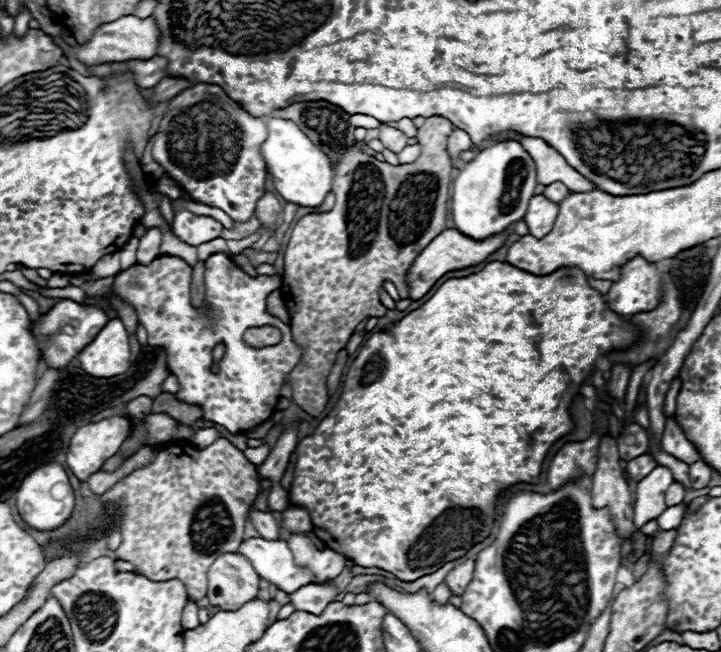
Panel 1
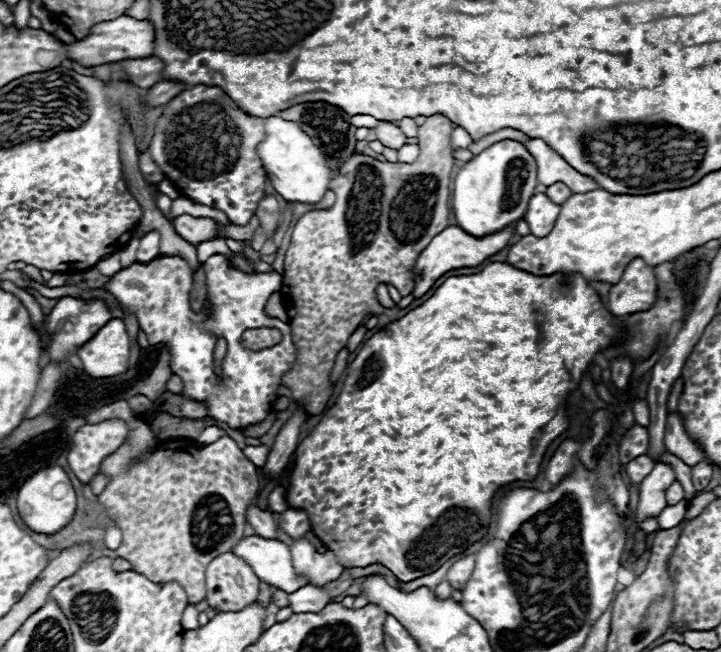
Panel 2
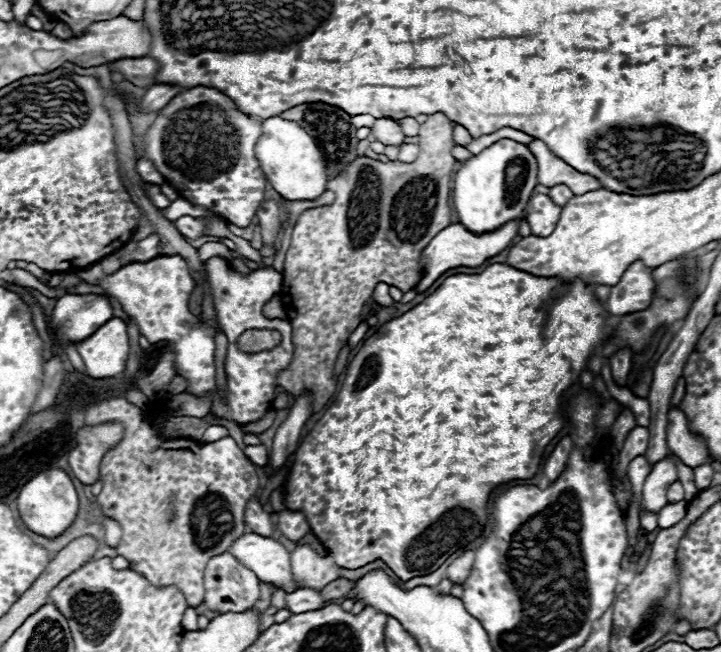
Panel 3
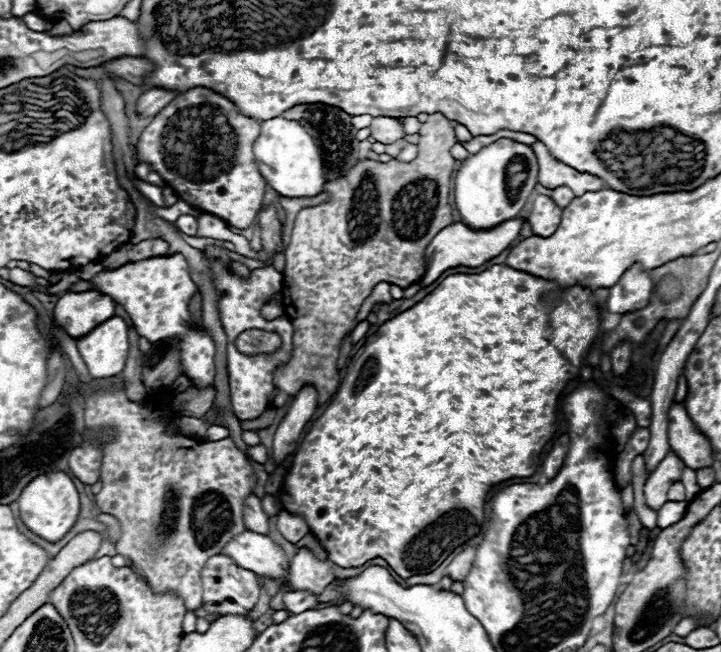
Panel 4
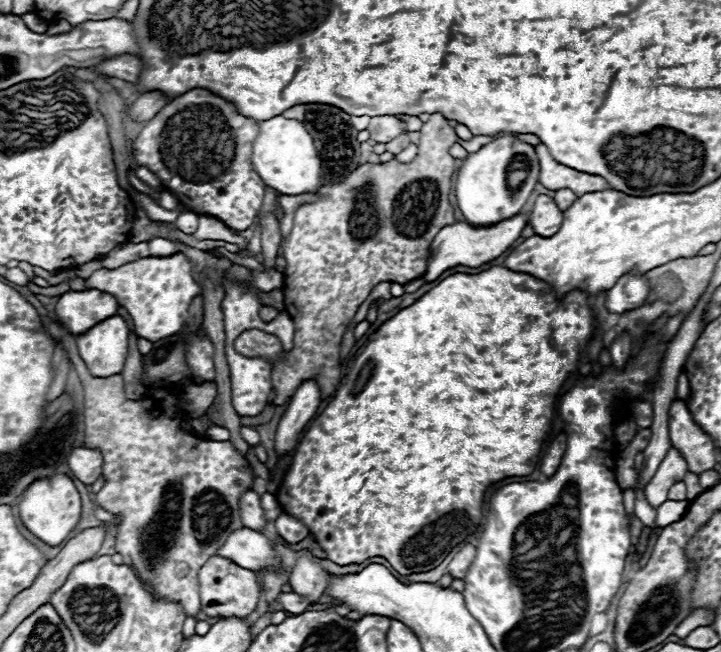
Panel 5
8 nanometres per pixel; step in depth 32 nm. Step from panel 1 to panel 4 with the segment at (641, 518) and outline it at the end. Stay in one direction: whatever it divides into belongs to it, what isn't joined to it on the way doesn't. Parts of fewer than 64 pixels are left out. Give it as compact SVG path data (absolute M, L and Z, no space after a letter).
M670 450L668 456L656 466L656 470L648 476L646 484L644 484L644 498L646 498L646 506L652 510L660 510L668 500L668 488L672 486L672 482L680 480L680 472L682 472L684 462Z

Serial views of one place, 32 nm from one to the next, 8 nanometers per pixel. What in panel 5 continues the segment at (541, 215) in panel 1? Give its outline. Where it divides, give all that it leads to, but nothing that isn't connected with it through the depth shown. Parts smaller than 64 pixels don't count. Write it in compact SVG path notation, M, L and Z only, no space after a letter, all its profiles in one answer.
M540 194L528 216L528 222L534 230L534 234L548 238L548 236L556 234L556 230L562 224L562 210L556 206L556 202L550 196Z

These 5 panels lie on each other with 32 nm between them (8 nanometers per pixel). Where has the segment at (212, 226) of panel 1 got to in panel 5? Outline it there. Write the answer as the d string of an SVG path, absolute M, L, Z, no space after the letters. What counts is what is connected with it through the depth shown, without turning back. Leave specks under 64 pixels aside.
M184 212L178 216L178 220L174 222L174 226L178 230L182 230L184 234L194 234L196 228L198 228L198 216L192 214L192 212Z

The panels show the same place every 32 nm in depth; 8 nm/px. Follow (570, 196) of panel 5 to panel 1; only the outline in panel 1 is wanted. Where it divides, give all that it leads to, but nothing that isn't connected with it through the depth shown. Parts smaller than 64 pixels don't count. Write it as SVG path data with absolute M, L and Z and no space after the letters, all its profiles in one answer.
M556 182L556 184L550 184L550 186L546 186L544 188L544 192L542 192L548 200L552 200L552 202L562 202L570 192L568 192L568 188L564 186L564 184L560 184L560 182Z

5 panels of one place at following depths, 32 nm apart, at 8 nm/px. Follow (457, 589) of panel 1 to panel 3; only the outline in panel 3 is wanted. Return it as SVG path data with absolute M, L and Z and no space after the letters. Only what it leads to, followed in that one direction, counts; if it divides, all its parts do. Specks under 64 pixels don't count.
M466 550L462 552L460 558L456 558L450 566L448 566L448 572L446 572L446 578L452 582L452 584L464 584L466 578L470 576L472 572L472 564L474 564L474 552Z

